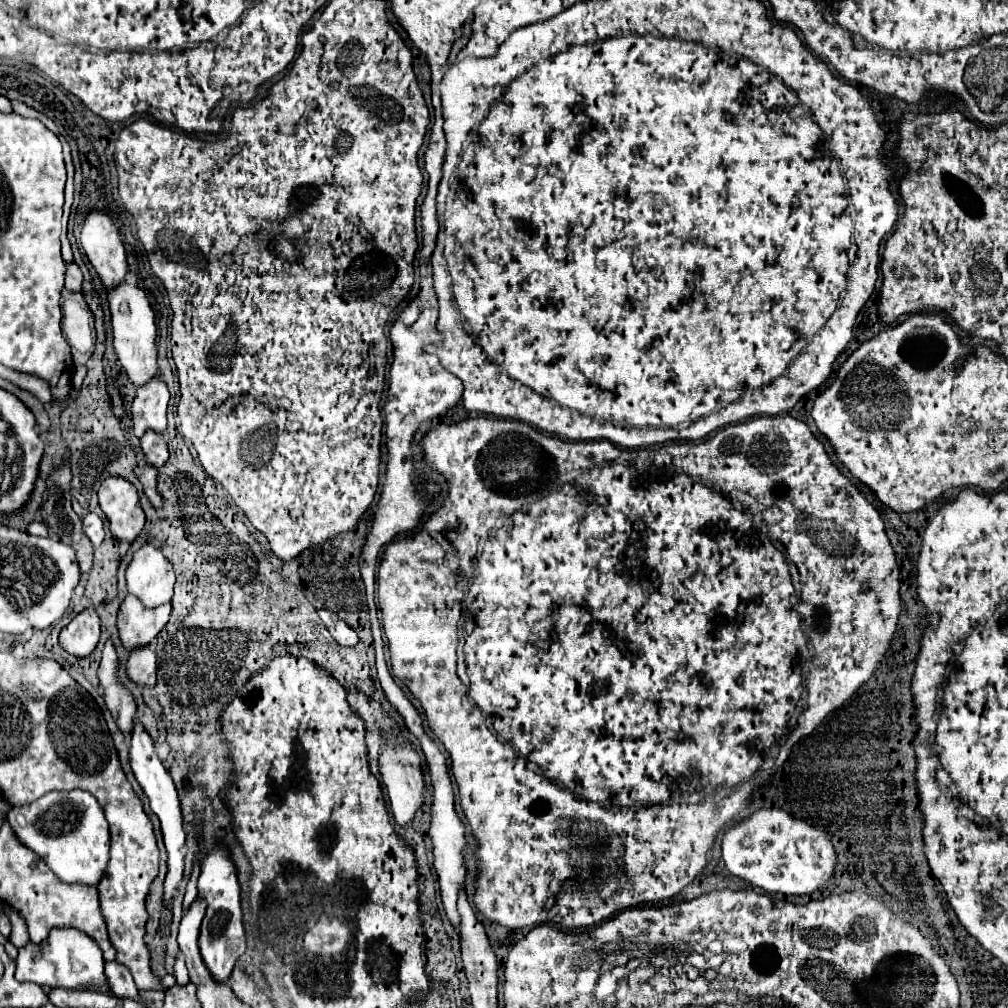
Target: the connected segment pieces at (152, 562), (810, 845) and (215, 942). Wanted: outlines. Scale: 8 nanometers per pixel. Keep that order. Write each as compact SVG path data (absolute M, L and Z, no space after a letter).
M146 544L140 548L126 568L126 588L144 608L156 608L172 598L174 570L160 550Z
M760 808L734 822L722 838L726 868L766 892L810 894L824 886L834 872L836 854L828 836L804 822L798 822L780 808Z
M218 846L208 852L202 864L202 874L198 878L198 896L202 896L202 900L206 902L206 916L202 920L200 940L198 940L200 956L206 968L212 972L214 980L226 982L232 974L236 960L246 950L246 936L244 936L244 926L242 926L240 886L236 878L236 868L224 846Z

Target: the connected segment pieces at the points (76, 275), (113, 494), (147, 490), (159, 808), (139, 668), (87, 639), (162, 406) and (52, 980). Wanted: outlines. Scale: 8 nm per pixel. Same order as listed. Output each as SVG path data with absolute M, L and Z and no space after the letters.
M74 262L66 264L66 288L70 288L70 290L82 288L82 272L80 272L78 264L74 264Z
M106 478L98 490L100 508L110 522L110 532L116 540L132 544L144 528L144 512L136 488L120 478Z
M144 466L144 468L136 468L134 470L136 472L136 476L138 476L138 480L142 482L142 486L144 486L144 494L148 496L148 500L150 500L150 504L154 506L154 508L162 508L162 498L160 498L160 494L158 494L158 490L156 490L156 474L158 474L158 470L154 468L154 466Z
M136 722L134 732L132 732L132 740L130 740L130 764L132 764L132 772L138 780L138 784L142 786L144 794L150 800L150 808L152 812L158 816L160 826L162 826L162 836L164 836L164 844L166 844L166 852L168 852L168 874L164 880L164 896L162 896L162 908L166 910L172 904L174 892L182 882L184 876L184 854L182 848L186 844L186 830L184 830L184 814L182 814L182 806L180 806L180 798L176 792L176 786L172 782L172 776L166 772L162 760L158 758L158 754L154 752L154 742L152 738L144 732L144 728Z
M150 646L130 652L128 664L126 664L126 674L134 684L154 688L154 684L156 684L156 654L152 652Z
M94 606L76 614L60 632L60 646L72 656L88 656L100 640L100 616Z
M154 378L136 390L132 404L132 422L138 438L142 438L146 430L154 430L158 434L166 432L168 398L170 394L162 378Z
M52 928L44 944L28 942L20 948L20 954L16 958L16 978L20 982L62 986L71 990L92 990L118 998L106 982L104 964L106 962L102 956L102 948L94 944L94 940L86 936L86 932L78 932L78 928Z

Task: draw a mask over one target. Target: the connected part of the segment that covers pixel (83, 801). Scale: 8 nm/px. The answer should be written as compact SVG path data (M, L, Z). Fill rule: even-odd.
M52 790L40 800L10 810L10 826L18 840L42 856L66 884L98 886L110 860L110 832L98 800L86 790Z

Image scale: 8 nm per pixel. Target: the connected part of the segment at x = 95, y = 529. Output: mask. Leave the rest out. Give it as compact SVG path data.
M86 514L84 520L82 520L82 528L84 528L84 534L90 538L90 542L94 544L94 548L100 546L100 542L104 540L104 528L102 528L102 520L98 514Z

